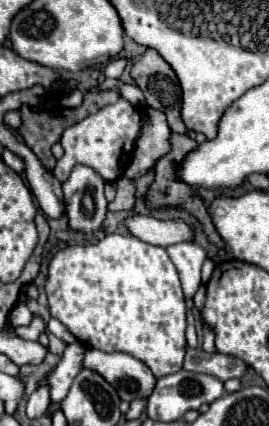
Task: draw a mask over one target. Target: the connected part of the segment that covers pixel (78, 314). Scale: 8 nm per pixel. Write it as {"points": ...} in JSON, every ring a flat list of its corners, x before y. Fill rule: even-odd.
{"points":[[107,235,93,245,73,245,61,249,49,263,45,285,51,317,59,319,79,341,99,351,129,353,145,363,153,375,165,377,181,371,187,351,187,307,179,281,179,273,163,247,143,243,135,237]]}

